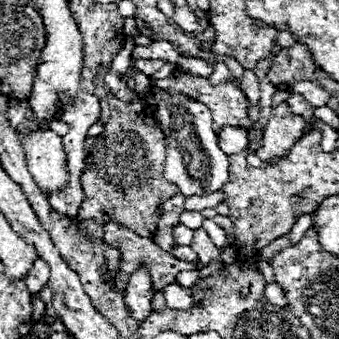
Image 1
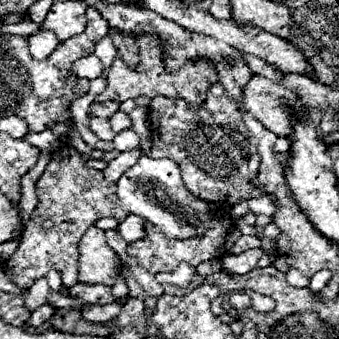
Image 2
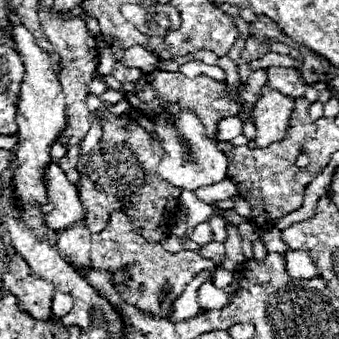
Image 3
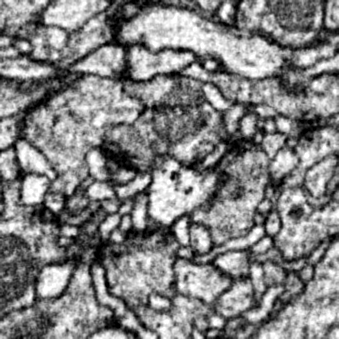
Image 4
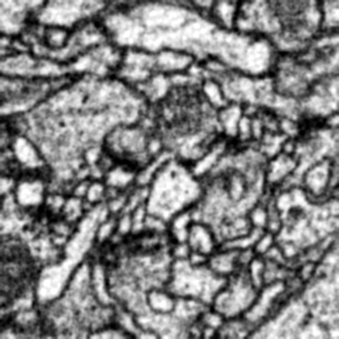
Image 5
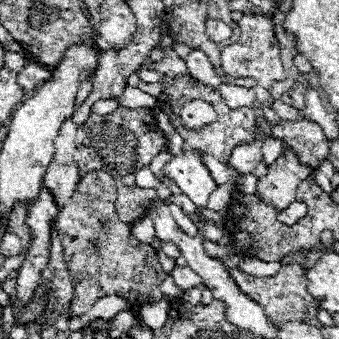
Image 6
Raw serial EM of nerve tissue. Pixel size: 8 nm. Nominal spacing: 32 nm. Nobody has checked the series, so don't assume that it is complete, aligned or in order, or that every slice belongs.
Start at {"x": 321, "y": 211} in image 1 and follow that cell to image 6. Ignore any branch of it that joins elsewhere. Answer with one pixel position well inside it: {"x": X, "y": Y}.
{"x": 332, "y": 280}

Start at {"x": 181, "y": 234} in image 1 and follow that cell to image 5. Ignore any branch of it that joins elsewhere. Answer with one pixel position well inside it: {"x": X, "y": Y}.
{"x": 97, "y": 190}

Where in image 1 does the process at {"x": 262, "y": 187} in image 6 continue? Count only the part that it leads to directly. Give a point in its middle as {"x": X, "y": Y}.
{"x": 282, "y": 133}

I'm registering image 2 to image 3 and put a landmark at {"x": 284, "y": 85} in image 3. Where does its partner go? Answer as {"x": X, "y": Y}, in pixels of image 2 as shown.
{"x": 93, "y": 290}

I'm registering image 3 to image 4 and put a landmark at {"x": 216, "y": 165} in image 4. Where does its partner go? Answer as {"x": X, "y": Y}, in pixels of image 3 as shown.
{"x": 156, "y": 125}

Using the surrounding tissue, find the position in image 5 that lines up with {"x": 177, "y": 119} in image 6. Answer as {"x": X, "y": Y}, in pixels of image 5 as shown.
{"x": 220, "y": 163}

